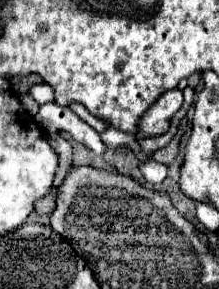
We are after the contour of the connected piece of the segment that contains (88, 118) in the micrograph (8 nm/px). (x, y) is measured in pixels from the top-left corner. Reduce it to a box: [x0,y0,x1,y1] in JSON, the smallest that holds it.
[68,103,106,133]

